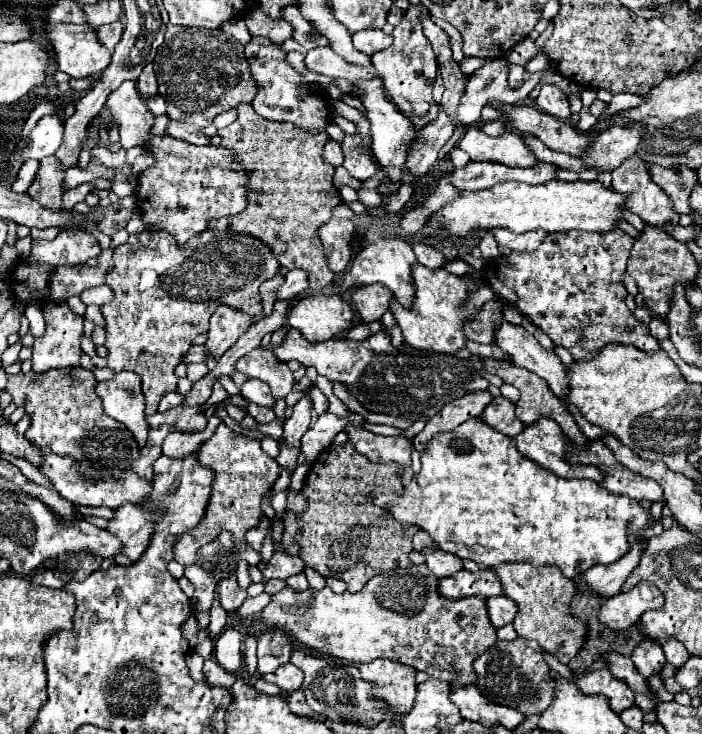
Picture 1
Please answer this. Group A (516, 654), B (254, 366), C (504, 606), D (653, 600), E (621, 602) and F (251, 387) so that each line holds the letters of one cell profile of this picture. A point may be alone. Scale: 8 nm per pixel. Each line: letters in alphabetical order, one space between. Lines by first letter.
A
B
C
D E
F

